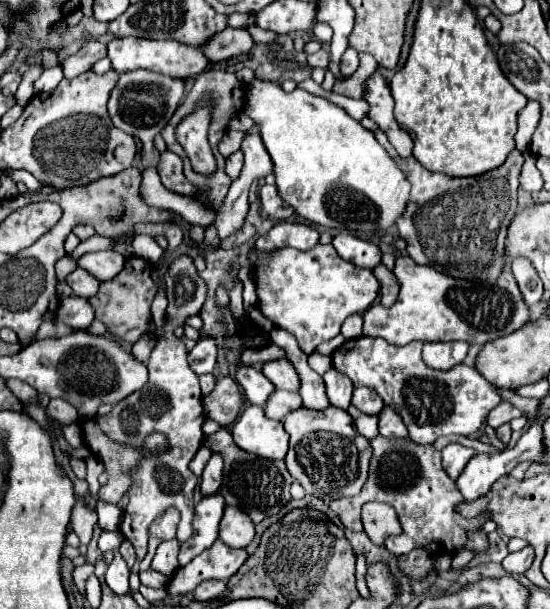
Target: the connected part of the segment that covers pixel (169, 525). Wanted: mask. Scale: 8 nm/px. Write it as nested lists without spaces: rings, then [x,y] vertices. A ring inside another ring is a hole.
[[[169,510],[169,514],[165,514],[157,522],[153,522],[153,526],[149,528],[149,552],[147,552],[147,556],[139,564],[141,570],[149,568],[151,560],[153,560],[153,554],[155,554],[157,546],[163,540],[175,538],[175,530],[177,530],[177,512],[175,510]]]

